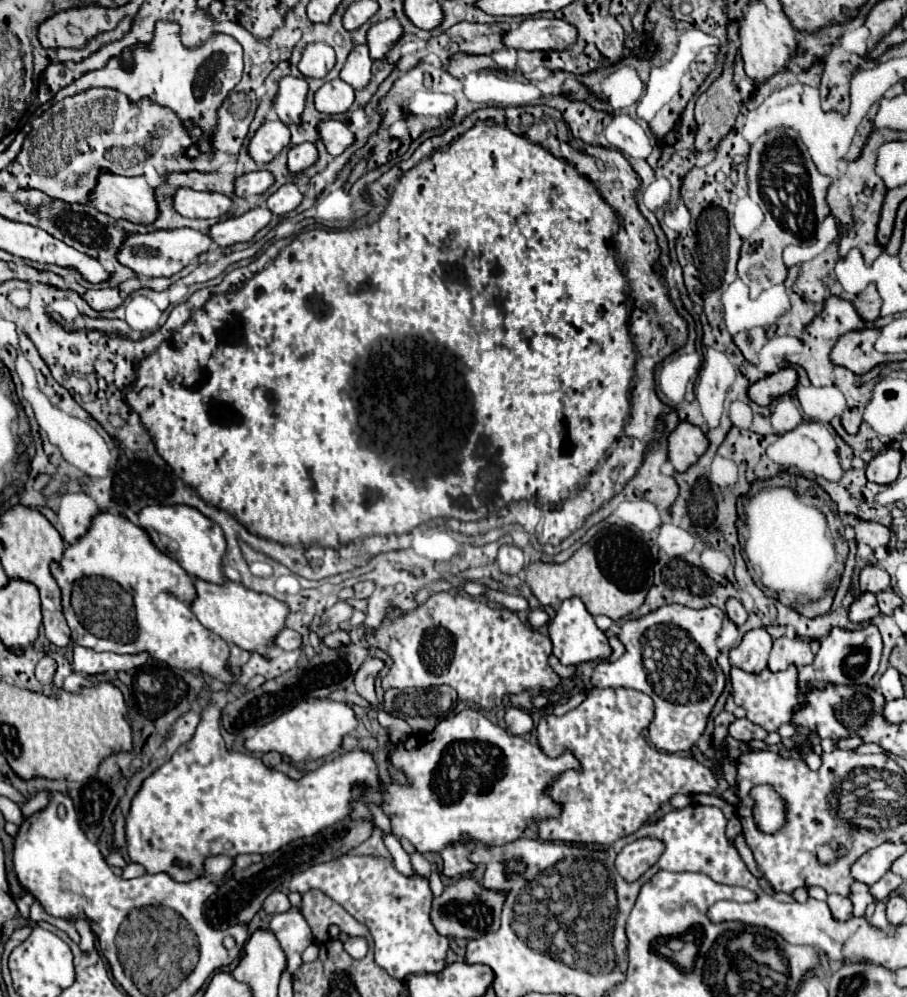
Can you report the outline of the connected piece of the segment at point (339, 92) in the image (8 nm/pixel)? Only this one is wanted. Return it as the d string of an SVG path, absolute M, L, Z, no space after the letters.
M341 79L327 81L317 93L315 93L315 107L321 113L327 115L339 115L345 113L355 101L353 87Z

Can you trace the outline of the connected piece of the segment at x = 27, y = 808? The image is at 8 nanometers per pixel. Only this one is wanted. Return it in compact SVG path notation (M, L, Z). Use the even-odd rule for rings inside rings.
M41 791L41 793L37 793L35 797L31 797L31 799L21 807L21 809L23 809L23 817L29 817L29 815L33 815L35 811L45 809L47 803L49 803L49 799L51 799L51 795L49 795L47 791Z

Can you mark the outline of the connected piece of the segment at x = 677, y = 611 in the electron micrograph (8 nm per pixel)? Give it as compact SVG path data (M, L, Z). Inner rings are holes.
M663 605L655 613L649 613L641 619L625 621L621 625L621 643L625 645L625 655L617 661L601 661L591 677L593 687L627 687L641 693L647 693L655 703L655 717L649 725L649 739L657 749L677 753L691 749L701 733L705 731L707 719L717 703L717 697L723 693L725 675L717 665L719 649L715 645L725 613L719 607L707 609L687 609L683 605Z

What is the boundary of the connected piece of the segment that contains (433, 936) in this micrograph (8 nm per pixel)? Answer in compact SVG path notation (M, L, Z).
M343 855L335 861L319 863L297 873L291 879L289 889L301 895L311 889L319 889L337 901L349 915L371 931L375 963L399 981L405 981L411 973L439 973L445 967L449 939L439 935L431 925L429 911L433 893L425 877L405 877L383 857Z

